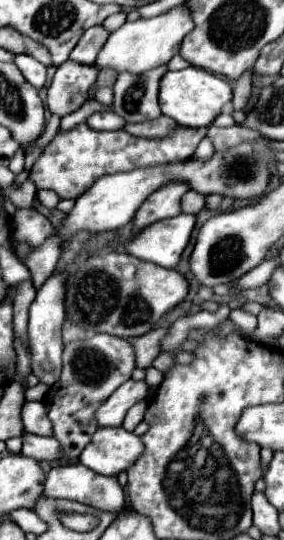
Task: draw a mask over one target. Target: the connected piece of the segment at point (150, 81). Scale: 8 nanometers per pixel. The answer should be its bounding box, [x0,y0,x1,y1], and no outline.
[114,65,168,123]

